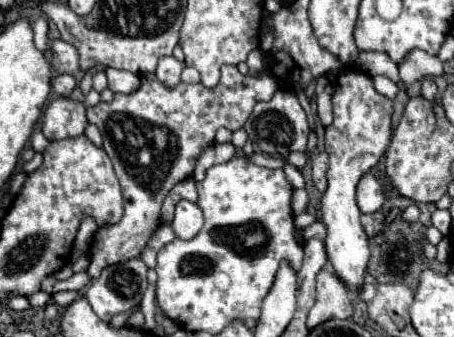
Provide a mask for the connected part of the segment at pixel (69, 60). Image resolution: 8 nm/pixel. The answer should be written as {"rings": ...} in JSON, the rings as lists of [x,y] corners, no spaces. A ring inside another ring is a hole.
{"rings":[[[55,39],[51,43],[51,57],[53,57],[51,65],[57,75],[61,75],[61,73],[75,75],[79,71],[79,55],[71,43],[67,43],[63,39]]]}

